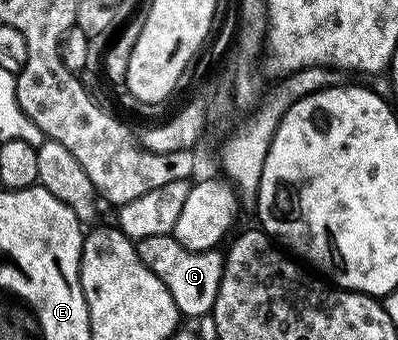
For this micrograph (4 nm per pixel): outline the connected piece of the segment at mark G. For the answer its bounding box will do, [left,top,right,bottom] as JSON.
[135,234,224,319]

